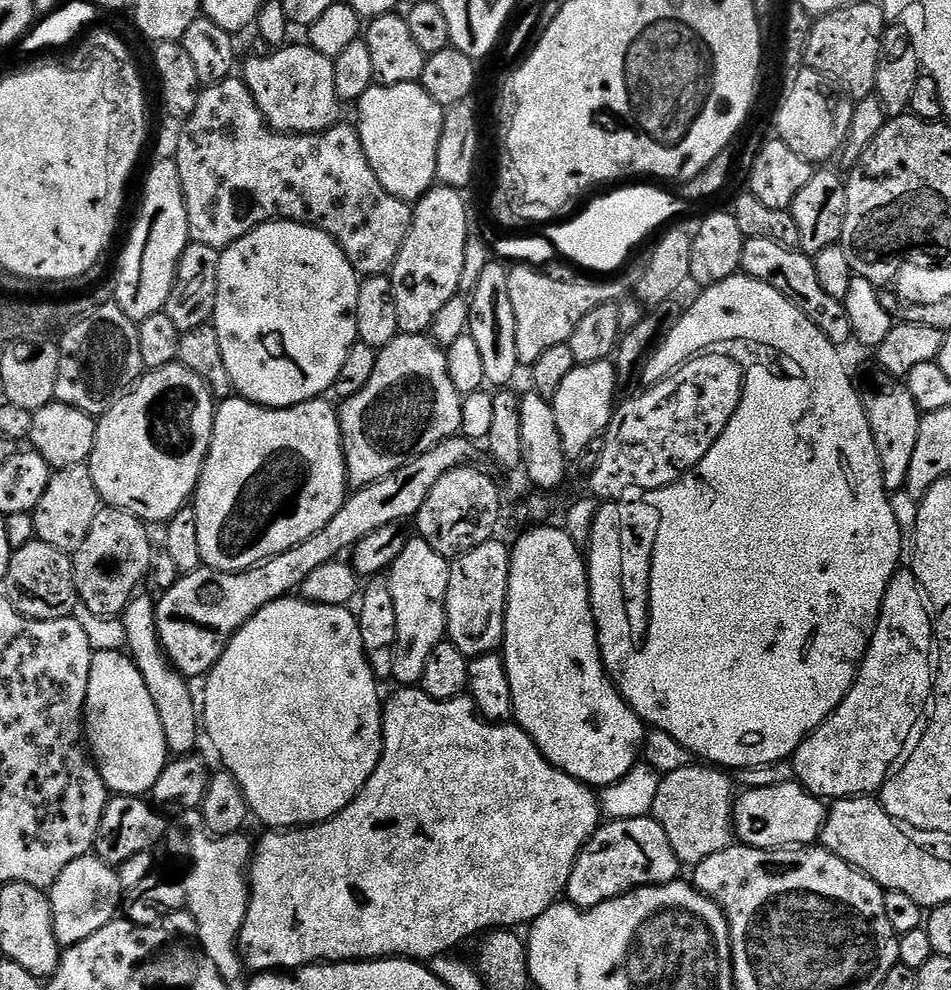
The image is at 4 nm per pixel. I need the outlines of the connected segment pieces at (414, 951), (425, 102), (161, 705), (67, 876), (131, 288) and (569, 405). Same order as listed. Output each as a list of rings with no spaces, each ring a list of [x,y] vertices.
[[[400,686],[395,689],[397,692],[392,697],[387,697],[384,704],[384,752],[380,756],[380,765],[376,768],[376,773],[368,780],[368,785],[363,788],[356,799],[351,804],[347,804],[332,820],[327,820],[321,824],[309,824],[307,828],[294,828],[291,830],[268,830],[261,838],[260,844],[255,845],[254,859],[250,865],[250,899],[248,901],[248,917],[244,923],[243,930],[240,931],[240,954],[244,958],[244,967],[249,973],[263,974],[277,970],[295,970],[297,968],[308,968],[311,964],[322,964],[325,962],[359,962],[362,960],[383,960],[385,958],[403,958],[417,962],[431,962],[435,956],[449,955],[459,944],[467,942],[471,936],[479,937],[489,930],[516,930],[519,924],[523,926],[531,925],[546,910],[550,910],[553,904],[557,903],[565,895],[568,879],[574,870],[574,862],[580,856],[580,851],[588,845],[588,840],[596,833],[596,829],[602,823],[602,813],[600,801],[597,793],[589,785],[581,784],[573,776],[566,775],[562,770],[553,766],[544,755],[538,750],[538,746],[529,738],[522,729],[515,723],[490,724],[483,719],[476,711],[476,704],[472,697],[465,694],[459,696],[457,700],[435,700],[424,693],[424,689],[419,686]]]
[[[419,83],[374,86],[358,101],[358,131],[374,174],[399,200],[415,202],[437,183],[438,144],[445,109]]]
[[[145,594],[137,595],[135,600],[128,604],[128,609],[122,617],[126,626],[126,648],[133,663],[145,679],[146,688],[157,707],[161,718],[162,728],[165,730],[169,753],[179,758],[197,751],[196,743],[202,736],[202,716],[196,713],[196,700],[192,697],[192,688],[189,677],[183,676],[169,660],[160,645],[160,630],[156,624],[157,601],[151,600]]]
[[[89,854],[70,862],[66,870],[52,885],[50,899],[54,914],[54,928],[61,946],[71,946],[90,938],[90,934],[98,934],[102,926],[117,919],[120,908],[119,871],[95,854]]]
[[[175,159],[160,160],[148,172],[144,180],[144,216],[148,219],[148,237],[144,249],[132,240],[128,253],[121,262],[121,272],[116,276],[115,303],[134,321],[142,321],[165,311],[172,287],[176,281],[178,262],[190,243],[188,234],[188,211],[182,190],[182,178],[178,174]]]
[[[611,359],[593,364],[582,364],[562,382],[558,394],[553,398],[554,418],[558,418],[558,434],[562,434],[562,446],[569,461],[576,462],[583,457],[591,444],[597,443],[607,433],[614,409],[617,407],[616,384],[618,373]]]

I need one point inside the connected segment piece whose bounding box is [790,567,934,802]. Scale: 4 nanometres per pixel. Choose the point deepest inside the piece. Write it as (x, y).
(850, 754)

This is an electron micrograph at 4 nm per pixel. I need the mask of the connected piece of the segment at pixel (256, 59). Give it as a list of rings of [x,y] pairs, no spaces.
[[[292,42],[273,52],[276,52],[273,56],[252,56],[242,64],[242,79],[254,94],[268,124],[278,132],[297,136],[314,136],[317,132],[335,128],[341,119],[342,101],[336,92],[333,57],[318,54],[318,50],[304,42]]]

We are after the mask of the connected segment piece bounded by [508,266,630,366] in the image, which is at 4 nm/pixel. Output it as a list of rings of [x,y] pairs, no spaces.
[[[516,266],[508,273],[510,302],[514,305],[516,318],[518,358],[524,366],[536,364],[546,350],[568,343],[578,322],[582,322],[590,310],[598,310],[598,306],[603,304],[623,301],[623,296],[630,292],[630,284],[628,288],[626,281],[612,280],[616,278],[605,279],[608,280],[605,284],[599,284],[596,280],[580,280],[577,284],[571,284],[568,280],[559,280],[544,272],[547,271],[532,266]]]

